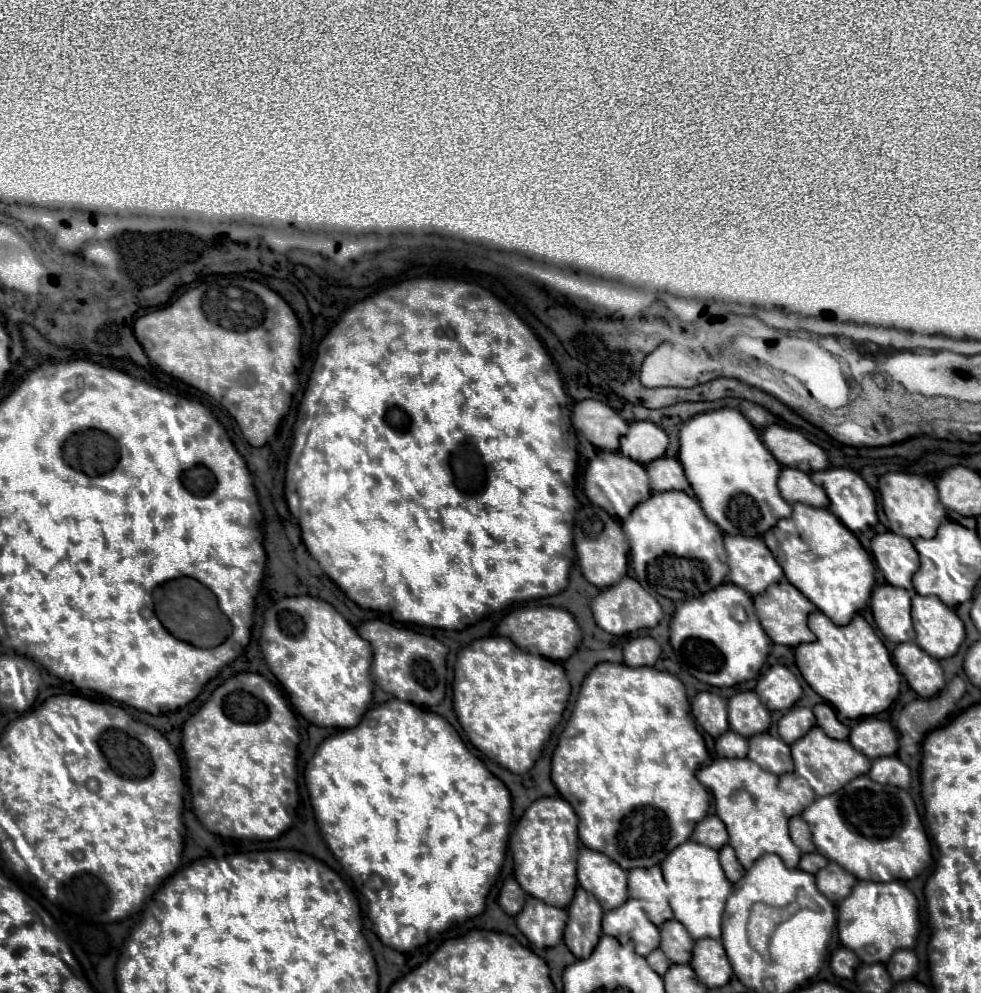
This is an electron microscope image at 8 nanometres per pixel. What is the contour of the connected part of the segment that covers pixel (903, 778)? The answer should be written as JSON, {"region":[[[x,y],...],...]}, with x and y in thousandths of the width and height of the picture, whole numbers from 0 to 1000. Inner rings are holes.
{"region":[[[913,761],[889,765],[889,773],[887,773],[885,781],[887,781],[891,788],[897,788],[897,790],[917,792],[917,794],[922,794],[922,796],[928,794],[928,775],[926,775],[926,771],[924,771],[922,767],[917,767]]]}

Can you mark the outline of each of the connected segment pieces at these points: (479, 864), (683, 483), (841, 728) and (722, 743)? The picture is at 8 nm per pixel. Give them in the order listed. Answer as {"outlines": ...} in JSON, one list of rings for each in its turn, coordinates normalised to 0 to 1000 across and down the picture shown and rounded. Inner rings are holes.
{"outlines":[[[[400,703],[400,705],[396,705],[396,707],[387,709],[387,711],[381,711],[381,713],[375,715],[375,719],[371,719],[367,731],[361,731],[361,733],[355,733],[355,735],[351,735],[347,739],[340,739],[336,743],[332,743],[322,753],[320,761],[312,769],[310,783],[312,783],[312,794],[314,794],[314,800],[316,800],[316,810],[318,810],[320,818],[322,818],[324,834],[326,834],[332,850],[340,858],[340,860],[337,860],[340,863],[339,868],[336,868],[336,870],[332,868],[332,870],[349,886],[355,888],[360,898],[365,900],[367,915],[379,926],[383,943],[393,953],[400,953],[402,957],[408,957],[408,959],[418,959],[418,957],[434,951],[438,945],[458,937],[464,931],[469,931],[473,926],[493,918],[495,902],[497,902],[497,898],[499,898],[499,894],[504,890],[504,884],[508,882],[508,878],[512,874],[514,860],[516,860],[516,849],[520,839],[520,822],[522,822],[520,798],[514,792],[514,788],[508,785],[502,777],[497,777],[497,773],[491,769],[491,765],[487,761],[483,761],[473,751],[467,737],[449,719],[432,715],[428,711],[420,711],[420,707],[408,707],[406,703]]],[[[675,459],[669,461],[669,465],[659,467],[659,475],[663,479],[663,489],[667,495],[679,495],[679,493],[697,493],[705,499],[705,491],[699,483],[697,471],[689,461]]],[[[832,709],[830,719],[832,719],[832,729],[846,743],[852,743],[852,745],[862,745],[864,743],[864,733],[852,723],[852,717],[848,715],[846,709]]],[[[740,735],[730,743],[730,759],[738,763],[758,763],[762,759],[762,745],[748,735]]]]}

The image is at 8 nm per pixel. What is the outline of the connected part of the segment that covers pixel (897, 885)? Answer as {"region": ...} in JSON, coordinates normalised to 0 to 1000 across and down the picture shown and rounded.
{"region":[[[875,888],[864,904],[854,910],[857,951],[871,957],[881,971],[905,969],[911,957],[930,955],[936,941],[936,906],[919,888]]]}

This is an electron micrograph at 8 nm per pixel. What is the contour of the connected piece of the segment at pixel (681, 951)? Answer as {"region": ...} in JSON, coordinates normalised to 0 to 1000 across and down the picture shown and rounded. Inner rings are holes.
{"region":[[[681,926],[673,933],[673,957],[677,957],[683,969],[701,971],[705,963],[705,953],[707,947],[693,928]]]}

